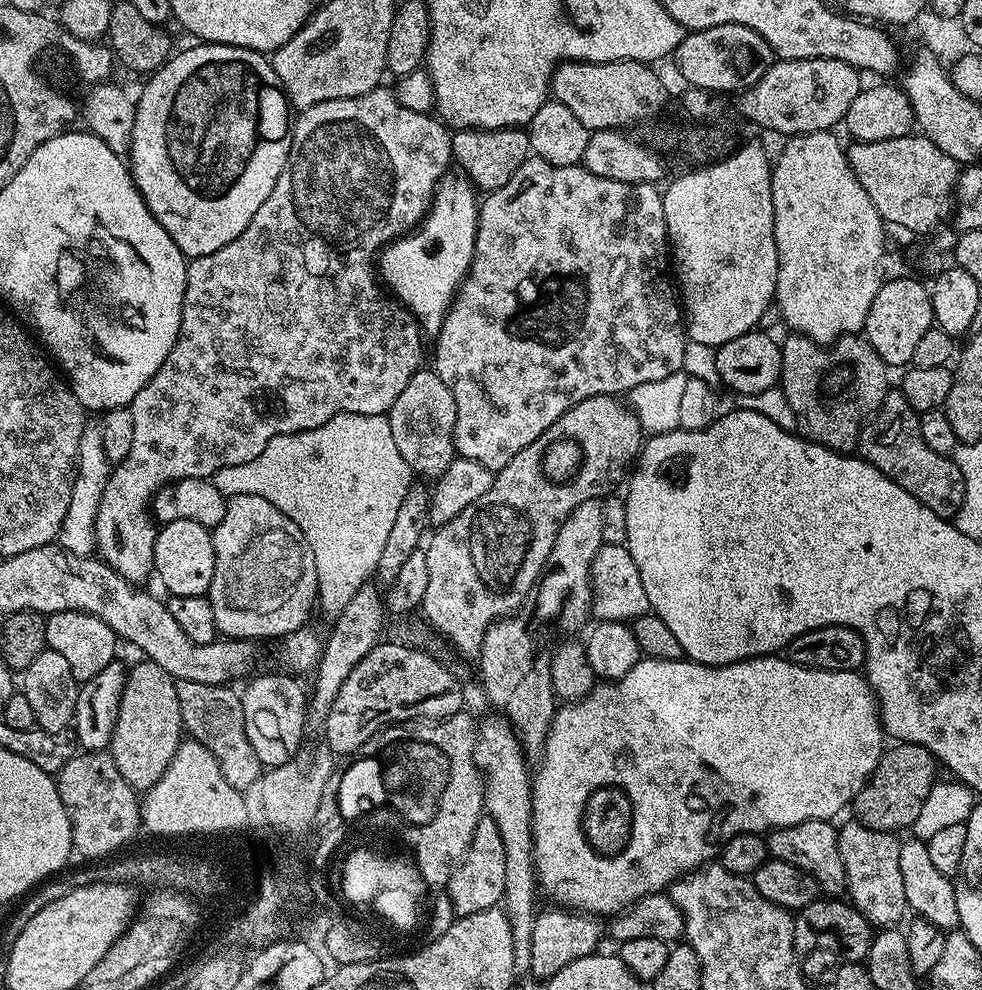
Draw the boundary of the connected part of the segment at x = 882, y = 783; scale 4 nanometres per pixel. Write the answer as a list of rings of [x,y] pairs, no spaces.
[[[897,743],[889,747],[878,762],[871,780],[856,796],[854,801],[855,819],[870,826],[870,830],[899,833],[900,828],[911,829],[926,803],[933,784],[937,783],[938,761],[932,751],[917,744]]]

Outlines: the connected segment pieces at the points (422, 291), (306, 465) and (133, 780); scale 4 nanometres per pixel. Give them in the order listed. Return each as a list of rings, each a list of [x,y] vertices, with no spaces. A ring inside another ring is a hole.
[[[449,170],[437,184],[436,195],[432,197],[431,209],[424,213],[424,219],[411,232],[393,240],[379,253],[379,279],[386,285],[387,291],[415,316],[416,323],[425,333],[439,332],[448,309],[452,307],[452,299],[456,297],[456,291],[460,289],[460,284],[468,275],[468,267],[472,265],[479,217],[480,204],[476,185],[463,172]]]
[[[340,412],[317,428],[284,432],[270,438],[266,450],[262,450],[258,458],[238,466],[219,468],[214,479],[224,497],[254,494],[266,498],[270,506],[278,506],[278,510],[282,510],[282,514],[302,530],[310,551],[314,553],[314,566],[318,570],[316,595],[319,611],[324,611],[328,618],[335,618],[346,610],[350,598],[354,598],[354,594],[373,577],[382,546],[386,546],[394,517],[402,506],[402,498],[406,498],[406,490],[414,482],[414,473],[394,443],[387,415]]]
[[[144,658],[141,661],[141,664],[127,669],[128,677],[118,706],[118,718],[114,726],[110,751],[114,758],[114,766],[118,766],[118,774],[126,778],[131,788],[147,790],[154,786],[154,782],[158,782],[158,778],[162,778],[162,774],[166,774],[166,766],[170,766],[180,745],[184,723],[178,706],[177,681],[173,680],[170,674],[166,674],[166,670],[162,670],[162,666],[158,666],[153,660]]]

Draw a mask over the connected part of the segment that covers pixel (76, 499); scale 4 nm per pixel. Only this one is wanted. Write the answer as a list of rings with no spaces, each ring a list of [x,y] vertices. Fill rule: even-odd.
[[[92,418],[85,423],[82,430],[82,442],[78,442],[76,480],[72,484],[70,506],[66,510],[66,518],[58,535],[60,547],[73,552],[75,556],[91,556],[96,546],[98,502],[102,502],[102,490],[106,490],[106,482],[110,475],[110,461],[106,458],[102,446],[103,437],[103,423],[99,419]]]

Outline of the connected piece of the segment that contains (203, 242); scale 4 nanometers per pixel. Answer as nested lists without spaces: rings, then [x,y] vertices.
[[[196,42],[193,45],[193,48],[188,48],[185,52],[178,53],[179,51],[177,51],[175,54],[169,55],[168,61],[145,79],[148,81],[145,82],[144,89],[140,92],[140,98],[138,96],[135,101],[136,117],[134,118],[130,149],[130,171],[137,190],[142,194],[150,214],[154,214],[154,218],[160,223],[162,230],[166,230],[166,234],[170,234],[170,238],[174,238],[178,250],[182,250],[182,254],[186,258],[214,254],[214,250],[222,250],[222,246],[234,242],[234,238],[238,238],[238,234],[242,234],[242,230],[246,230],[246,226],[250,226],[250,218],[254,218],[254,214],[258,214],[258,206],[262,206],[262,202],[266,202],[266,198],[270,198],[270,190],[274,190],[274,182],[278,182],[278,174],[282,174],[282,170],[286,166],[288,151],[292,145],[290,116],[288,120],[290,105],[284,94],[284,89],[280,87],[278,78],[274,74],[271,59],[254,50],[246,50],[229,44]]]

